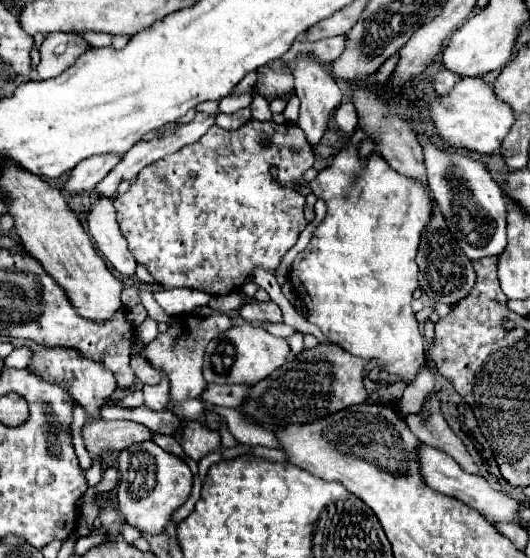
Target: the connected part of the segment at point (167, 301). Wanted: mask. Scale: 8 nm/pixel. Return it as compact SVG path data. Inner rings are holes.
M175 288L175 290L159 290L153 292L155 300L163 306L163 310L169 316L183 316L189 314L197 306L205 306L211 298L211 294L191 288Z

